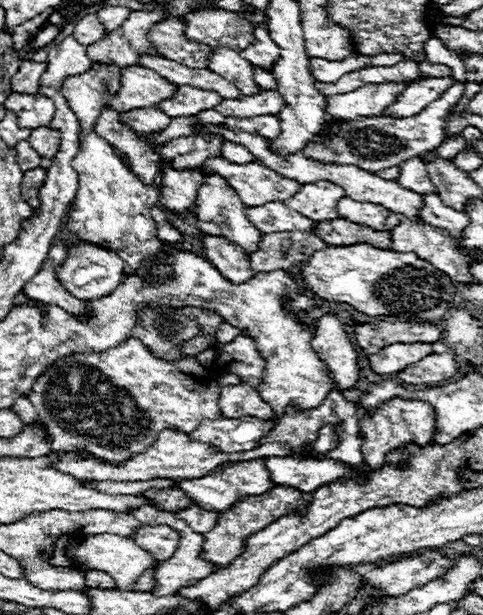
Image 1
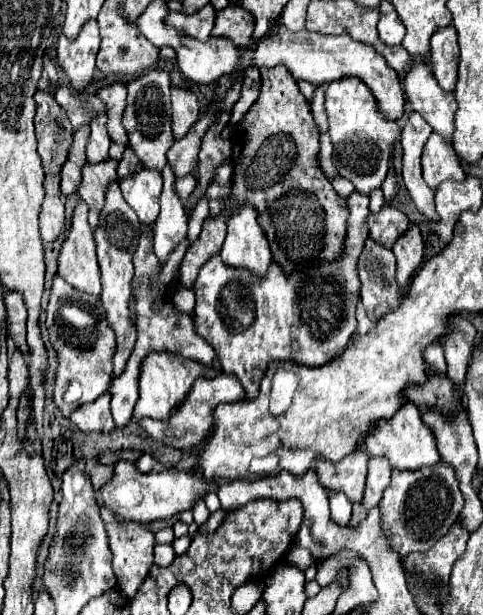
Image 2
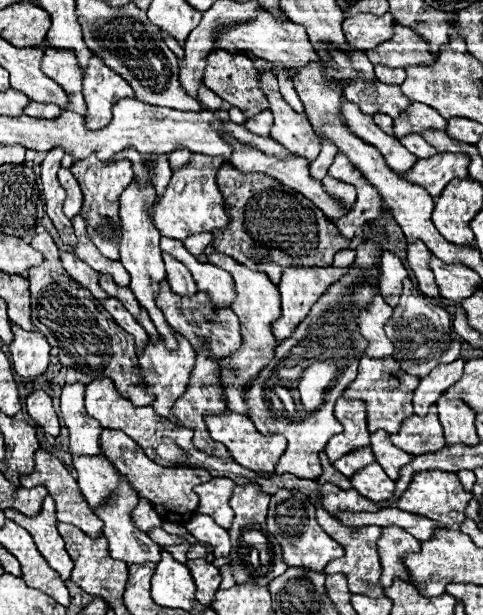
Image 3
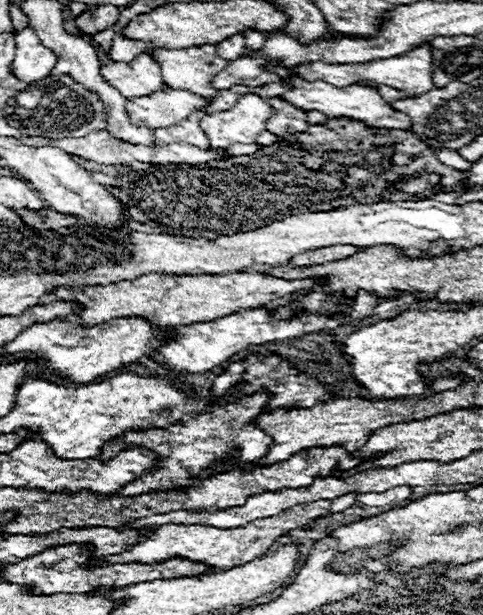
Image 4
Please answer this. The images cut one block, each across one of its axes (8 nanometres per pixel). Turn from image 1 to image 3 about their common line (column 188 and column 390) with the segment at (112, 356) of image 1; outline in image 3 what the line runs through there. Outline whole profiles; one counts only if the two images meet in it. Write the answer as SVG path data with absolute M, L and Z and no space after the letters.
M362 356L358 366L358 376L350 386L344 390L344 398L358 398L366 402L366 418L368 418L368 430L386 430L386 432L398 432L404 418L412 416L412 392L418 386L418 378L406 374L400 370L398 362L392 358L366 358Z

